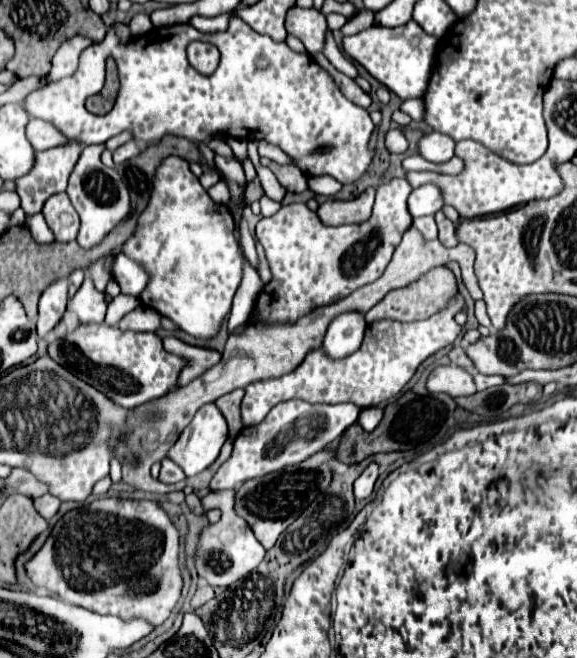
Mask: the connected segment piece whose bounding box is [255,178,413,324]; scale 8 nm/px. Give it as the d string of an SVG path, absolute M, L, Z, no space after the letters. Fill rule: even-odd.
M401 178L381 184L373 214L361 224L325 226L305 204L289 204L275 216L261 218L257 224L257 240L265 248L273 280L257 298L257 322L295 322L313 308L337 302L357 288L375 282L385 272L403 232L411 226L407 212L411 190L413 186Z

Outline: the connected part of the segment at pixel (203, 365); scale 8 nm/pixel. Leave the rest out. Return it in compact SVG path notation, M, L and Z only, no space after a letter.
M167 336L163 338L163 348L179 358L183 358L187 364L185 368L181 370L179 374L179 380L177 380L177 388L183 388L187 386L189 382L193 382L195 378L203 376L209 368L213 368L215 364L219 364L221 360L221 354L215 352L215 350L207 350L207 348L195 348L195 346L189 346L173 336Z

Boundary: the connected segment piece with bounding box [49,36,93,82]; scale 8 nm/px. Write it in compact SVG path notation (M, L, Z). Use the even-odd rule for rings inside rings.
M75 36L75 38L63 42L61 48L57 50L57 54L53 56L53 68L49 72L49 82L73 76L77 72L81 52L91 44L93 42L89 38L83 38L83 36Z

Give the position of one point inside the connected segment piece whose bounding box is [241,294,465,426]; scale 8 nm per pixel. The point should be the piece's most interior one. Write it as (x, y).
(391, 352)

